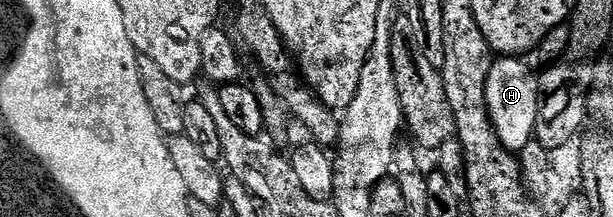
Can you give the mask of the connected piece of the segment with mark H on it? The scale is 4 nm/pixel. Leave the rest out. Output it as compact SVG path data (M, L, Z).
M500 56L489 63L484 79L488 117L496 137L508 152L518 154L534 138L539 104L539 81L527 63L516 56Z

